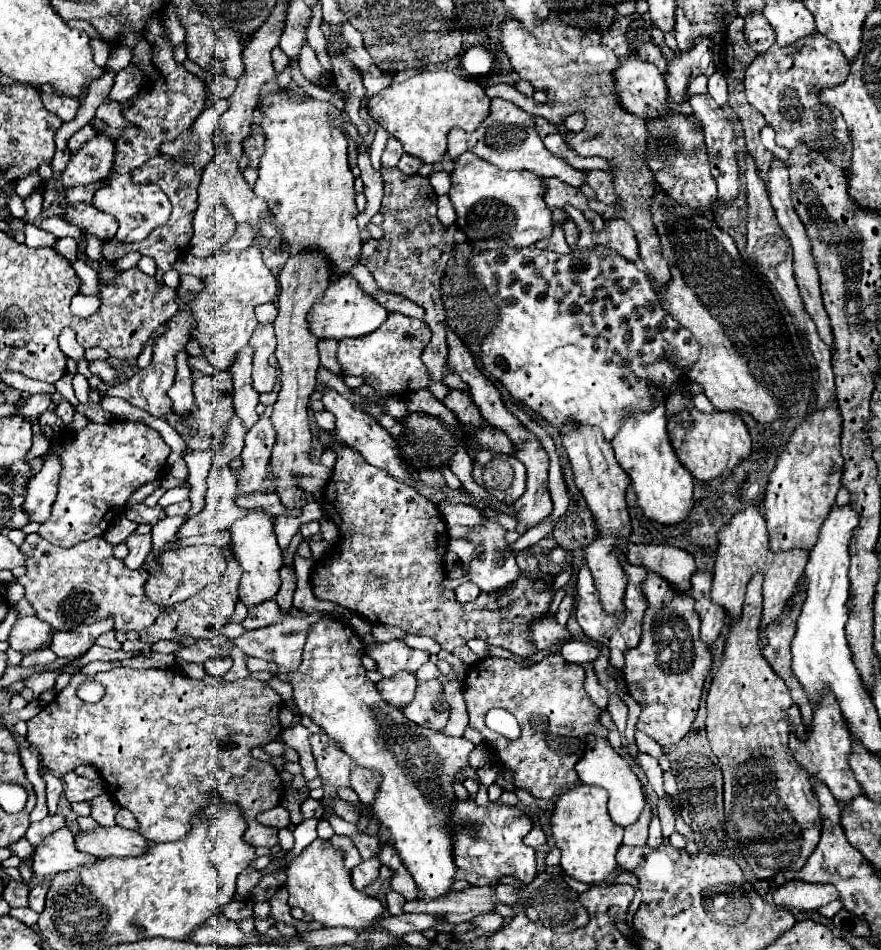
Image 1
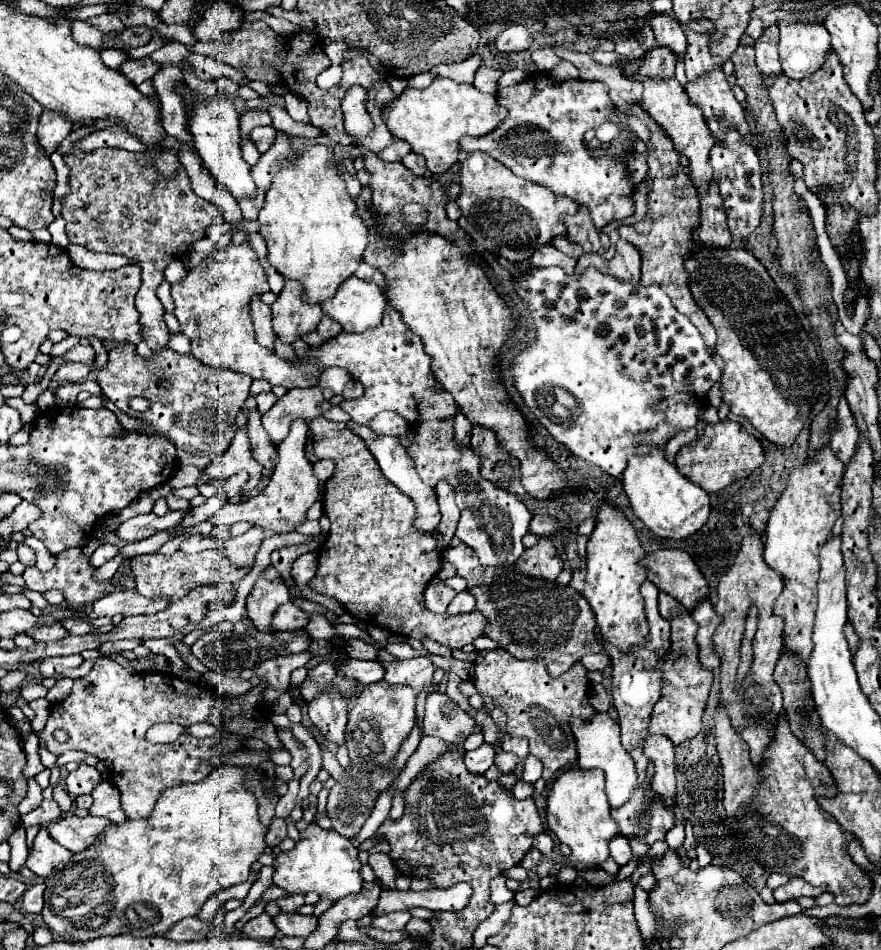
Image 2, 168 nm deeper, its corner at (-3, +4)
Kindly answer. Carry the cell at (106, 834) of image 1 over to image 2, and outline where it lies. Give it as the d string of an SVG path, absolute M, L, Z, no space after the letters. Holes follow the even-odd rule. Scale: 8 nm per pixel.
M67 815L51 823L47 829L53 835L53 839L57 839L57 843L61 843L73 853L79 853L91 847L101 835L105 835L107 825L111 825L111 821L103 817Z

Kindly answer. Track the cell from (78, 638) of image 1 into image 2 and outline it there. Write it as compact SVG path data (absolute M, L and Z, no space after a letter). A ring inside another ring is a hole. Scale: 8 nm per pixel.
M135 589L117 591L111 593L97 603L93 603L93 613L97 617L115 617L115 615L139 615L139 613L157 613L163 609L169 601L165 599L145 599L143 595L137 595Z

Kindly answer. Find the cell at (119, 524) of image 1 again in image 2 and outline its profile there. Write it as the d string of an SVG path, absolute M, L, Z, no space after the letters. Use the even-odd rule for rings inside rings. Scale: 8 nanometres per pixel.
M103 543L103 545L99 545L99 549L91 555L89 563L91 563L93 567L101 567L103 563L111 561L115 555L117 555L117 547L111 545L111 543Z

